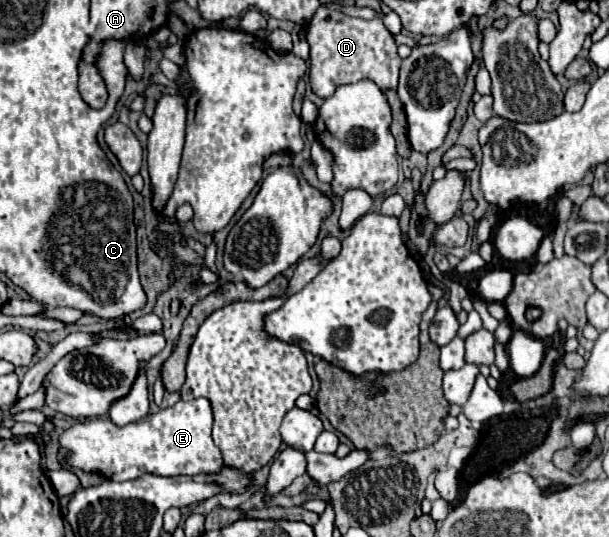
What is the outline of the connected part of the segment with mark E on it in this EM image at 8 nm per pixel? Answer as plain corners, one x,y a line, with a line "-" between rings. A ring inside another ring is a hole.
195,398
195,400
179,400
175,406
159,410
157,414
145,416
139,422
125,424
125,426
115,426
111,420
101,420
95,418
87,424
75,424
73,428
65,430
61,434
61,446
71,450
71,456
67,458
67,464
73,468
81,468
83,472
99,472
105,474
111,480
133,480
143,474
155,474
155,476
193,476
193,474
209,474
209,472
219,472
223,466
223,458
219,448
211,440
211,424
213,424
213,414
211,414
211,404
205,398

